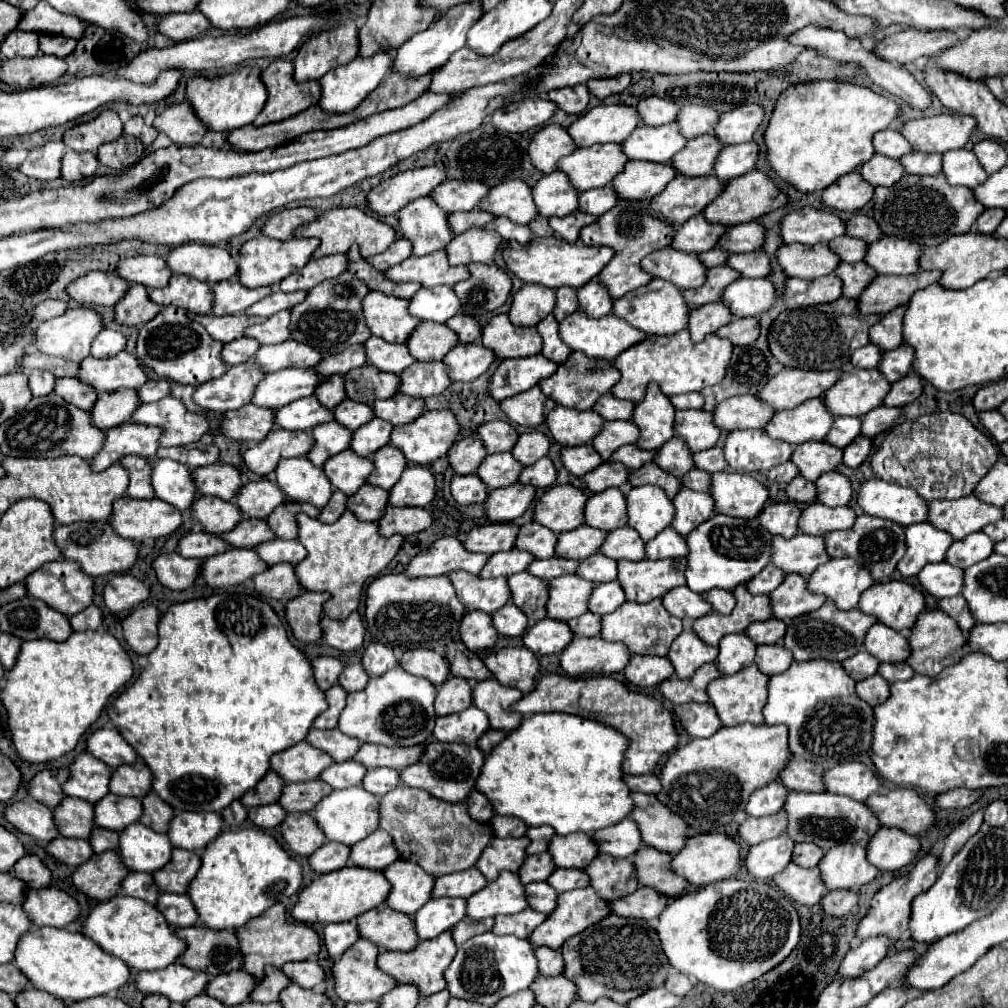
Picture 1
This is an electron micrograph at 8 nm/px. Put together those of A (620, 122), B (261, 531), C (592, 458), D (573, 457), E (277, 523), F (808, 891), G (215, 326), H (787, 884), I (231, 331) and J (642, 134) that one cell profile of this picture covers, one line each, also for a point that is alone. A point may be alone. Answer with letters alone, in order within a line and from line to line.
A
B
C D
E
F H
G I
J

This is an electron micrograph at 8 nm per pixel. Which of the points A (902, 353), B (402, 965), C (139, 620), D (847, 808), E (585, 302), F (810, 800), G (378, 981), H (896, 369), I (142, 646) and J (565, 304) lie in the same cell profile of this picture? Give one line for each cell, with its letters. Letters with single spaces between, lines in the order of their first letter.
A H
B
C I
D F
E
G
J

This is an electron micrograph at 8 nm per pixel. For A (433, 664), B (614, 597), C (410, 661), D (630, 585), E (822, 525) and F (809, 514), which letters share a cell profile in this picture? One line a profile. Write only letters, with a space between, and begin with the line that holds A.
A C
B
D
E F

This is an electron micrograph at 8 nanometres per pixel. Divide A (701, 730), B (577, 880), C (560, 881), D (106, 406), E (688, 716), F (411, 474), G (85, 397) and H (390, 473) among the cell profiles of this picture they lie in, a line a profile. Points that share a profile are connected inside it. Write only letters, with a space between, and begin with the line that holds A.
A E
B C
D
F
G
H

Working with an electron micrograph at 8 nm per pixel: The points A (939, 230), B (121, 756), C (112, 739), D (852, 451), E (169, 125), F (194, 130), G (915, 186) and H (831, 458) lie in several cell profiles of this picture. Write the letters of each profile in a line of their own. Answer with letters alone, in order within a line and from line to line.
A G
B C
D
E F
H

